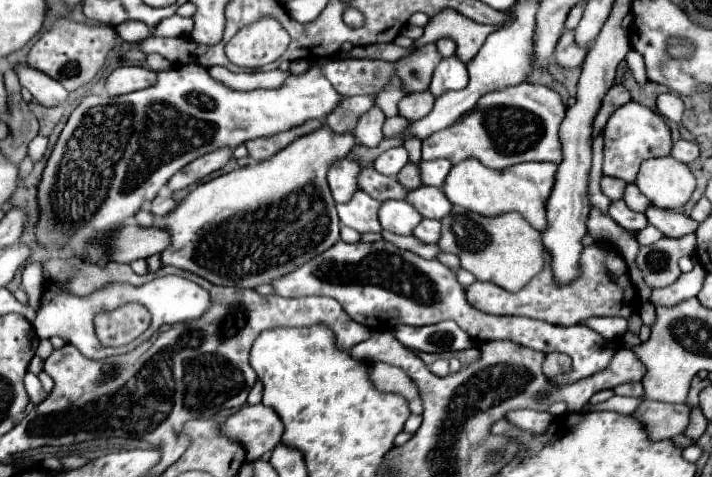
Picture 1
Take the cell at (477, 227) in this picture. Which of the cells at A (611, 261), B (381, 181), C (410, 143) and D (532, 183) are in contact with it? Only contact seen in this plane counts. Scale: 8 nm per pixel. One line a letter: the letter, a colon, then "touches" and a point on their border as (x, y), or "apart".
A: touches (523, 286)
B: apart
C: apart
D: touches (500, 215)

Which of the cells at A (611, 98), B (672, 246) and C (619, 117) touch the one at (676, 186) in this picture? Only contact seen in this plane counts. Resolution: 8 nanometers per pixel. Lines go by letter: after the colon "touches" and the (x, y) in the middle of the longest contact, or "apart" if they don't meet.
A: apart
B: apart
C: touches (647, 160)

